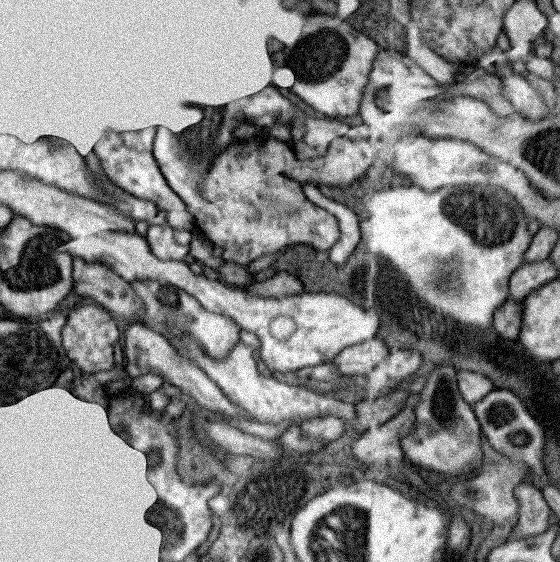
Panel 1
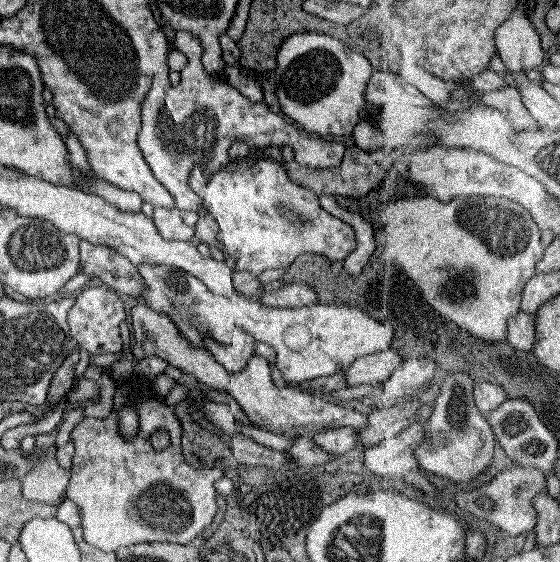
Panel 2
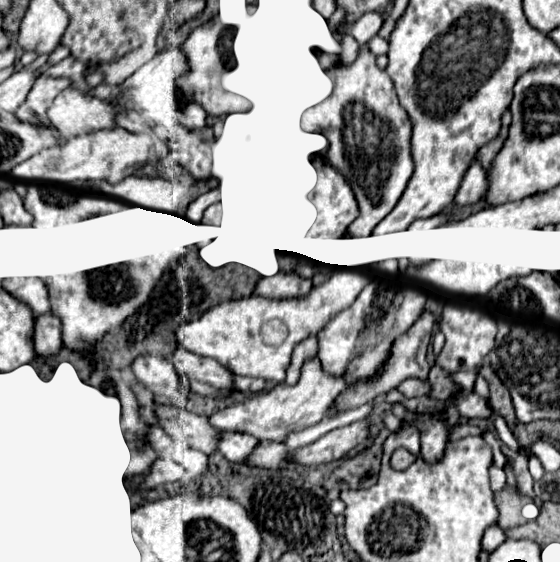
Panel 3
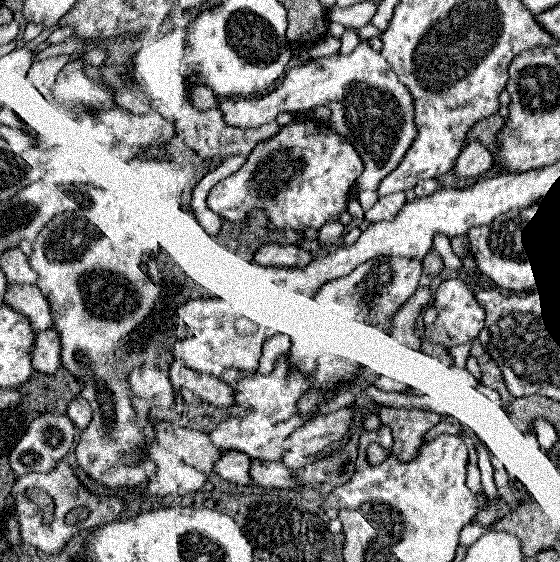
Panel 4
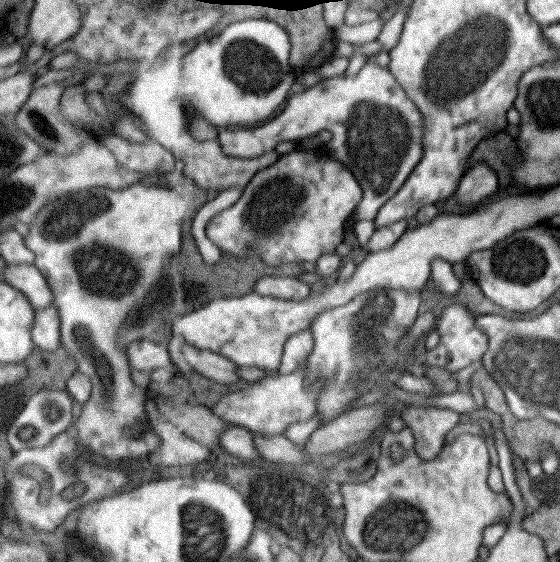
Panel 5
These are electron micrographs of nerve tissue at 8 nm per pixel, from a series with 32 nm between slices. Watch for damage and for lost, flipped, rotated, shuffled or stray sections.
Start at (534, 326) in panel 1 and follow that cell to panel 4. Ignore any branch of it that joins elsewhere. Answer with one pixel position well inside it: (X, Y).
(0, 346)

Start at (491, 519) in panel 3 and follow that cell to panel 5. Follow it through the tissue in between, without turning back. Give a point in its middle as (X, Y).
(434, 514)

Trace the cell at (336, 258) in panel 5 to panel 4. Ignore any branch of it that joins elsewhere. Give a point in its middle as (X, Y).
(330, 233)

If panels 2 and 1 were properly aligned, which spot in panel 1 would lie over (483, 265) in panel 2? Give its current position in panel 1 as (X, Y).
(468, 256)

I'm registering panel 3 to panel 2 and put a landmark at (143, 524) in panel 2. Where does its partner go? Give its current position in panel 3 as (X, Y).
(416, 545)

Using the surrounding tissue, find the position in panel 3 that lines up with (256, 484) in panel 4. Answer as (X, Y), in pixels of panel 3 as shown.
(262, 468)

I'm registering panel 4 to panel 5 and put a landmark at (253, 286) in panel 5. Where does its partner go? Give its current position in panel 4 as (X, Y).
(255, 256)

